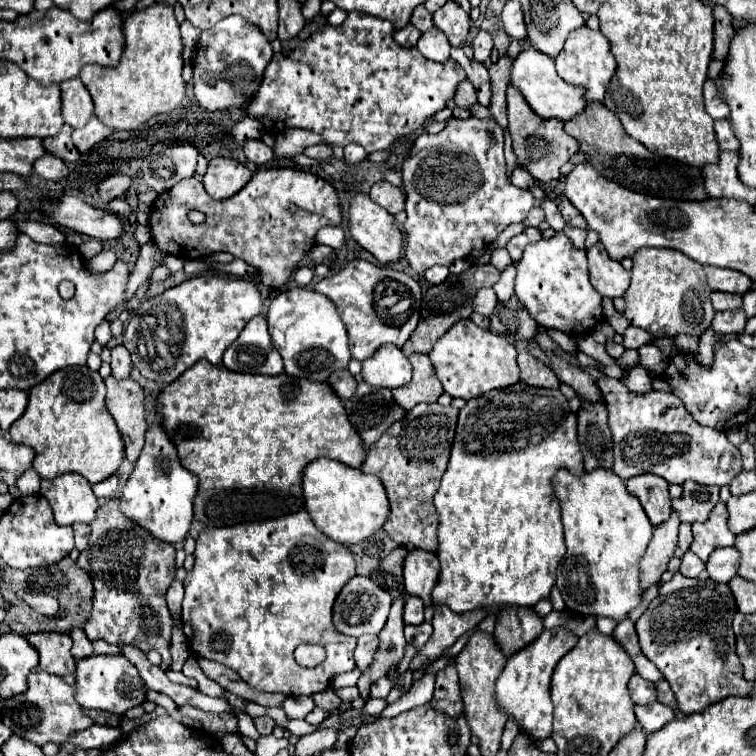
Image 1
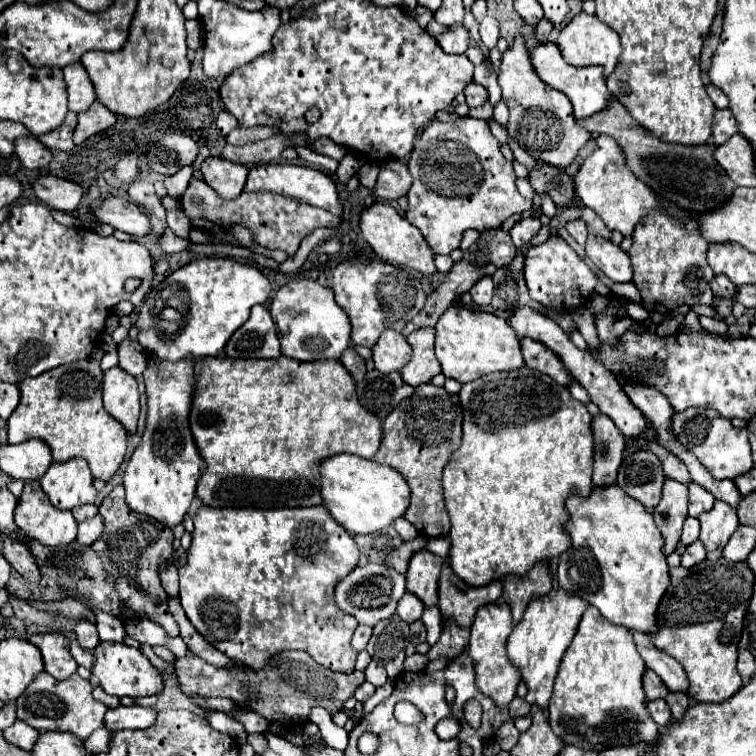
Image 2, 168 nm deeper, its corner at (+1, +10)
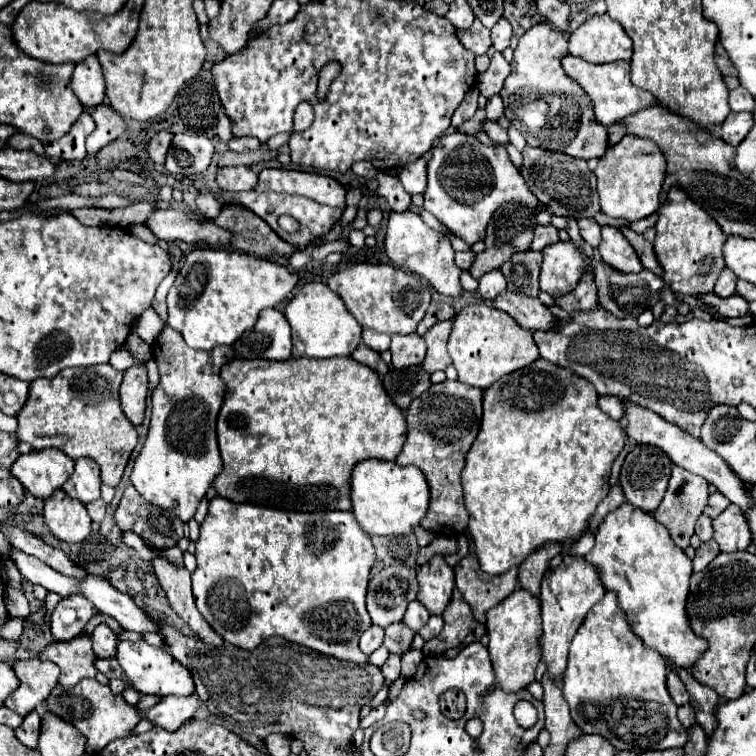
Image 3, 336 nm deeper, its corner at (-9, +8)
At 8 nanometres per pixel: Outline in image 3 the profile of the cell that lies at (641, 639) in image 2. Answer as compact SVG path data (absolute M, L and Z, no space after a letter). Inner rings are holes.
M678 670L678 676L682 676L682 680L686 684L686 690L690 694L690 704L696 708L698 724L702 726L706 736L710 736L710 732L714 732L714 724L716 724L714 708L720 704L720 696L712 688L696 682L686 670Z

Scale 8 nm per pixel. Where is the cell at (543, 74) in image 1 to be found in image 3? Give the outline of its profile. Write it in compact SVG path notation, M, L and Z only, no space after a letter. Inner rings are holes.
M566 56L562 60L562 66L566 70L568 76L572 76L584 90L586 94L592 98L594 102L594 112L596 112L596 120L604 126L616 124L620 120L624 120L626 116L646 108L646 106L654 106L658 104L658 100L654 100L654 96L650 92L642 92L640 88L636 88L630 80L630 62L612 62L612 64L590 64L582 58L576 56Z

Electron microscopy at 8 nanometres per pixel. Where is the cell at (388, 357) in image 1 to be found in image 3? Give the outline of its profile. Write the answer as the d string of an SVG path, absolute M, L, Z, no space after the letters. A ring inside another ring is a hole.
M394 334L390 352L392 352L392 366L396 370L418 366L426 356L426 342L418 334L406 334L406 336Z

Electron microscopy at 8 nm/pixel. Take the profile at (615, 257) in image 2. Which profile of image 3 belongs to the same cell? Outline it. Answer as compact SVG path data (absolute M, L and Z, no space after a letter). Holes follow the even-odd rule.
M602 226L602 242L600 242L602 260L614 266L620 272L640 272L644 270L638 254L632 244L622 236L622 232L614 226Z

